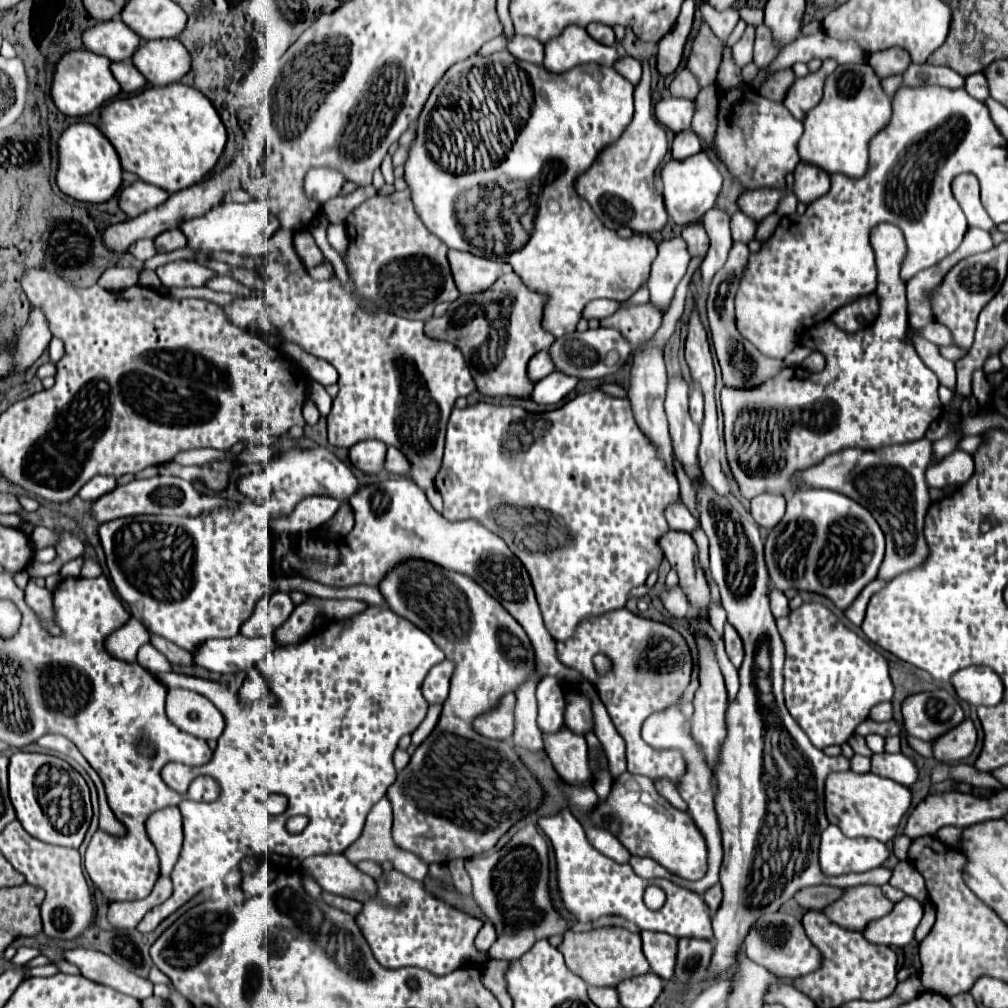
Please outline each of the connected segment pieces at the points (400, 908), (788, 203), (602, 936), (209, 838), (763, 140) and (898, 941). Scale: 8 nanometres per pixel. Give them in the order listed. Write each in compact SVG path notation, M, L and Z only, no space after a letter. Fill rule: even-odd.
M398 870L384 872L376 884L378 894L370 902L364 902L362 912L356 916L356 924L380 966L416 966L434 976L444 976L470 962L488 960L488 952L480 952L474 946L474 938L484 924L482 920L428 894L424 882L408 878Z
M786 190L786 198L782 200L782 206L778 206L778 216L788 216L788 214L794 214L796 212L796 196L792 192Z
M596 928L590 932L564 932L564 942L558 946L564 954L566 966L578 974L588 986L618 986L622 980L650 972L650 964L644 958L640 934L632 934L626 928Z
M380 604L366 608L354 618L348 618L346 624L324 626L318 646L314 636L308 636L298 646L276 648L272 692L278 698L278 706L274 708L260 708L256 702L244 704L236 690L214 680L176 674L172 670L156 674L156 678L166 688L186 688L206 696L226 720L224 734L218 738L218 748L214 750L210 762L202 766L166 764L162 768L164 782L184 796L190 782L204 774L218 780L222 794L214 802L192 802L184 798L178 804L184 818L184 846L172 872L174 894L162 906L150 910L150 914L146 914L146 918L138 924L138 930L142 934L156 930L164 918L192 900L198 892L222 882L224 876L238 868L240 860L246 856L264 860L264 854L267 854L268 863L281 865L287 870L299 870L302 860L310 856L342 854L352 842L356 842L364 830L366 814L382 796L386 796L386 790L396 780L392 754L398 746L398 740L406 734L412 734L426 716L428 702L420 690L422 682L428 670L444 658L444 652L428 634L424 634L406 618L394 614L386 604ZM270 792L284 794L288 798L288 810L284 814L270 816L266 812L264 800ZM296 814L310 818L310 824L300 834L292 834L286 828L288 818Z
M742 84L730 92L720 94L716 148L720 160L730 174L742 182L744 188L778 188L786 190L786 174L800 162L798 140L804 134L802 122L798 122L786 106L766 102L766 98L754 94L748 84Z
M904 896L886 918L870 922L864 934L870 942L904 948L914 940L914 932L920 920L922 920L922 904L916 902L916 898Z

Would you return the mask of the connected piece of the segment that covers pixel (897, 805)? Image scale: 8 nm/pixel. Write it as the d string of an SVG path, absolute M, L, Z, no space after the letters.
M838 772L826 778L826 814L830 824L840 826L848 838L876 838L880 842L890 842L896 836L902 818L906 816L912 804L910 788L886 780L878 774L856 774L856 772Z

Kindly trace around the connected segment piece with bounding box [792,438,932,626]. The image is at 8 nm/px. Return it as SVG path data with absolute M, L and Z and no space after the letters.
M922 438L910 444L900 446L894 444L878 450L846 448L826 456L820 464L800 470L792 476L792 480L800 486L804 484L808 488L828 488L862 504L866 510L870 510L870 514L876 518L882 532L886 534L886 558L880 566L878 578L870 582L870 586L866 586L862 594L852 602L850 610L844 612L846 618L856 626L864 622L866 604L870 596L882 590L894 576L920 566L928 554L922 528L924 528L924 516L930 506L928 484L924 480L924 472L930 462L932 462L932 442L928 438Z

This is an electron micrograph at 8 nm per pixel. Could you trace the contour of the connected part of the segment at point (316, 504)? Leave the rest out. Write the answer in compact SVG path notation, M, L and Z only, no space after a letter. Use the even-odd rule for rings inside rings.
M308 496L300 500L290 514L270 520L270 526L276 534L298 532L298 530L316 530L318 526L330 522L344 502L330 496Z

